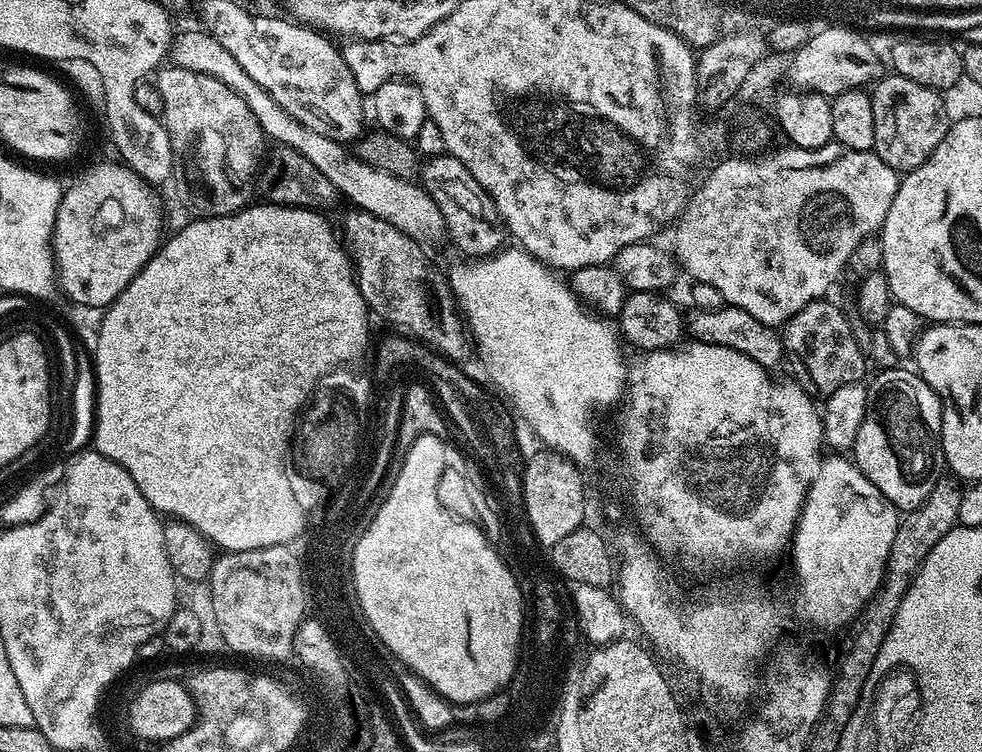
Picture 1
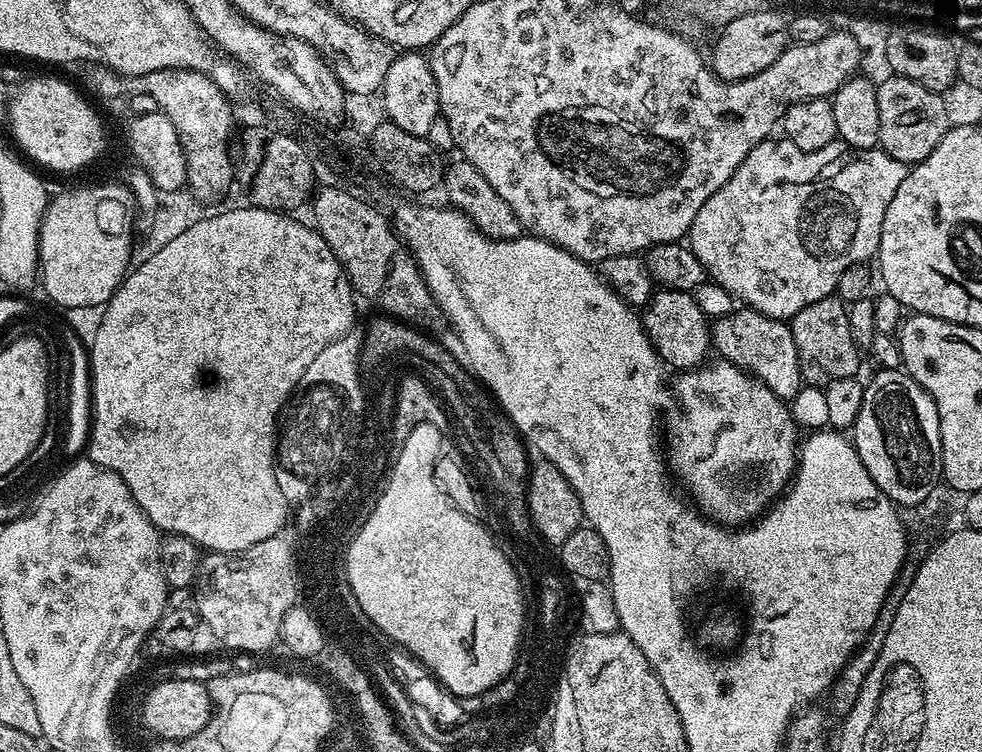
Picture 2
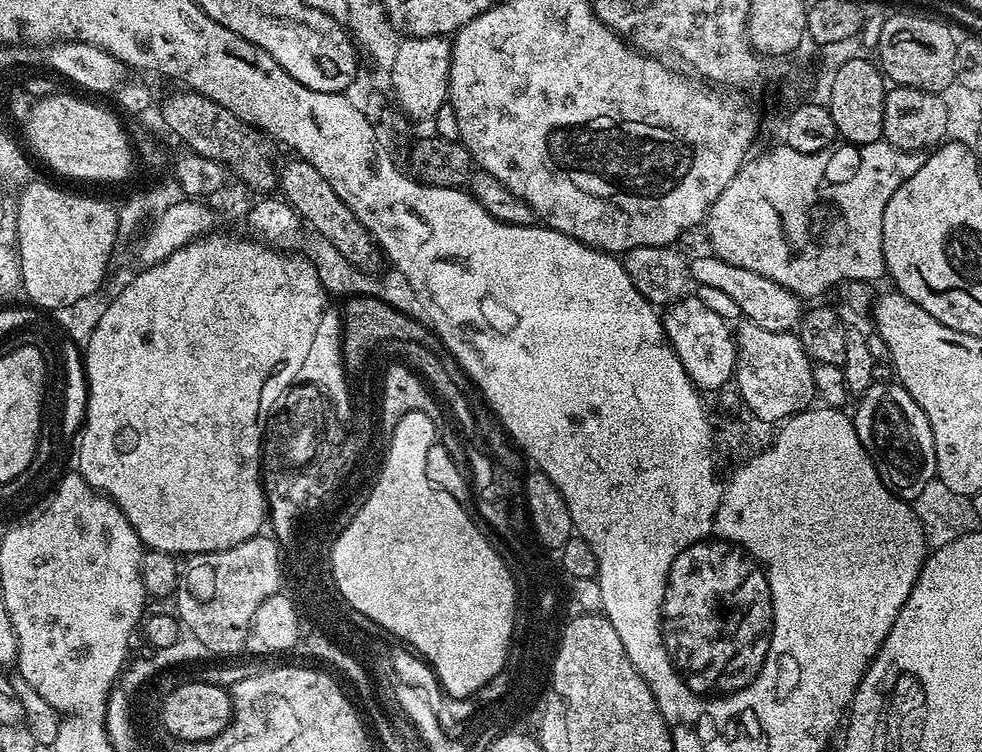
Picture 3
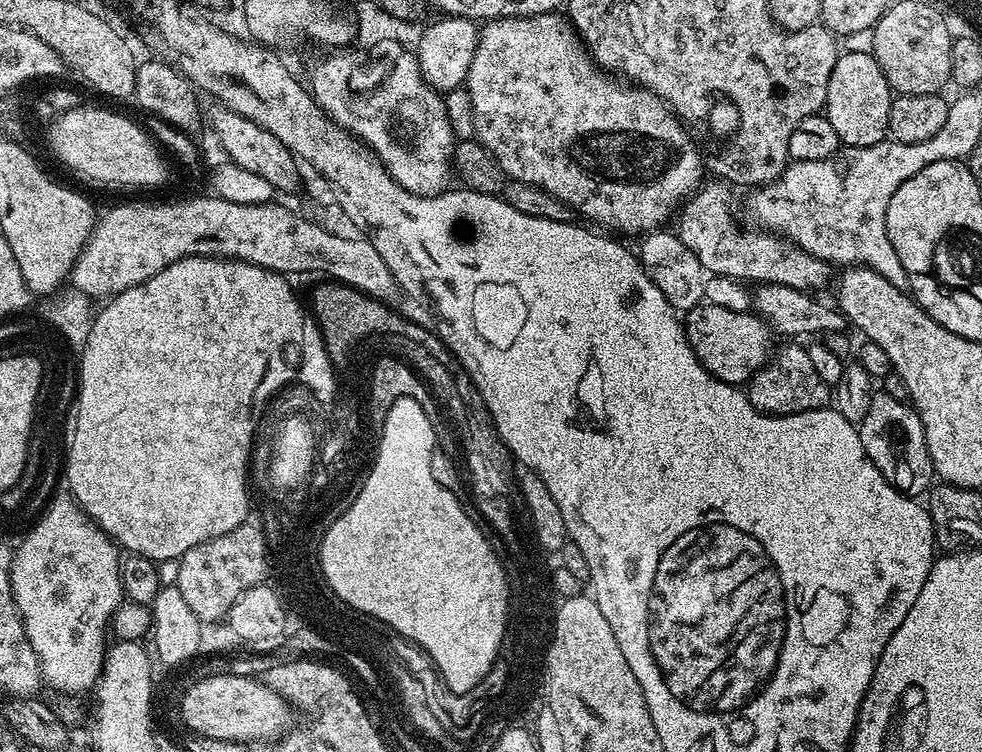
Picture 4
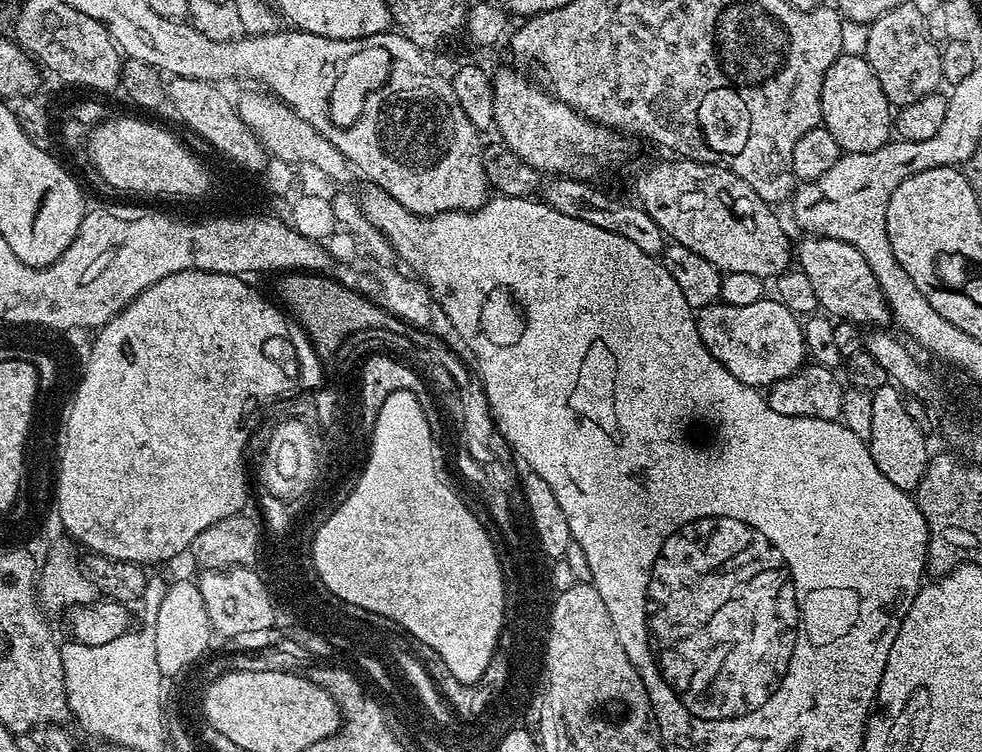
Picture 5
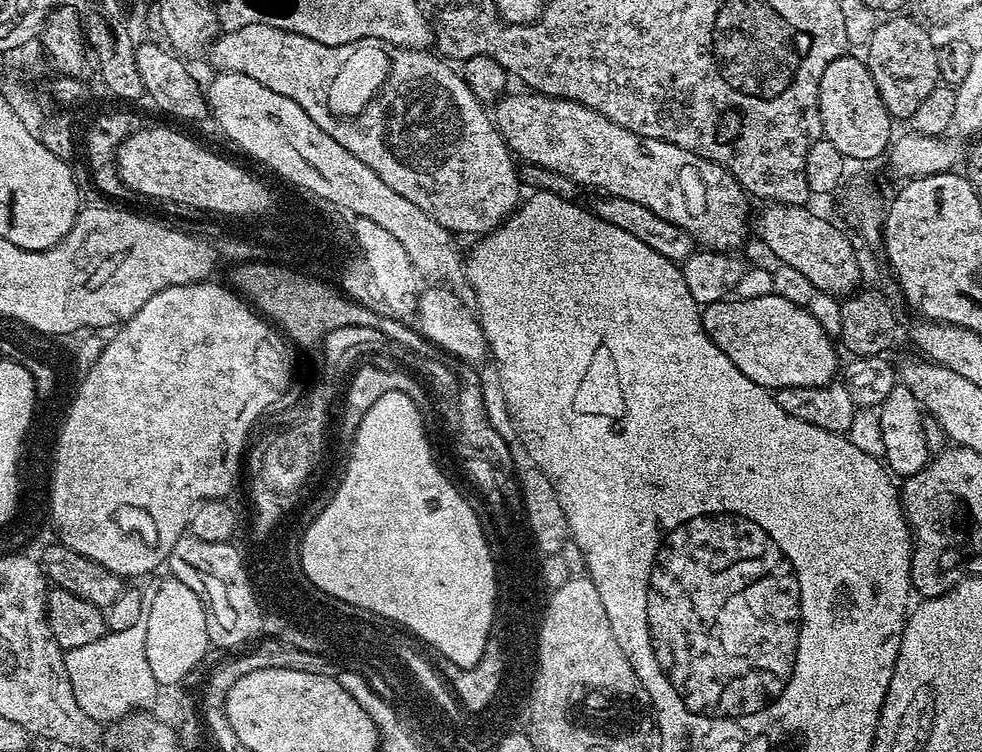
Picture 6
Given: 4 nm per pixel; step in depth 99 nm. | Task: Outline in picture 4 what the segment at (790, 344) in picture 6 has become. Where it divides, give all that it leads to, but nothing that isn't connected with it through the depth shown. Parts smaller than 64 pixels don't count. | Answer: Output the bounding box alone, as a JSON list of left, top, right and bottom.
[682,302,774,386]

